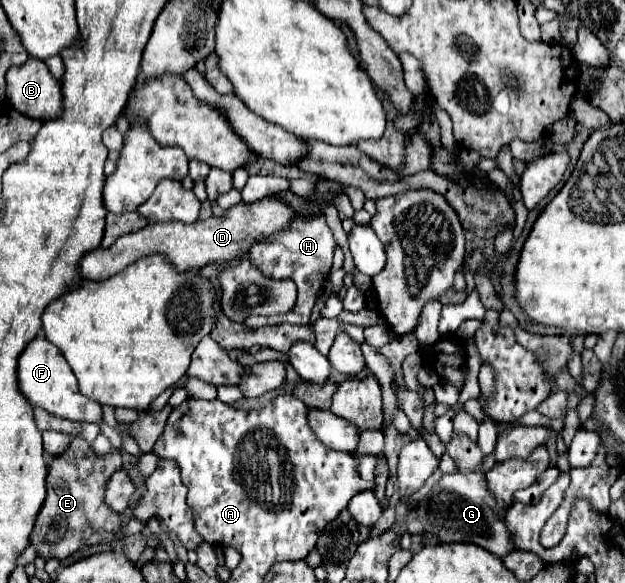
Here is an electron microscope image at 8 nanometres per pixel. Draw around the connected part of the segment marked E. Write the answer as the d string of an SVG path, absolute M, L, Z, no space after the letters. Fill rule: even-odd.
M73 437L67 451L55 457L53 473L47 475L47 499L31 533L31 545L39 557L65 559L83 545L113 541L113 531L121 527L121 519L105 505L105 485L117 469L121 469L121 453L117 449L107 455L95 455L81 437Z

